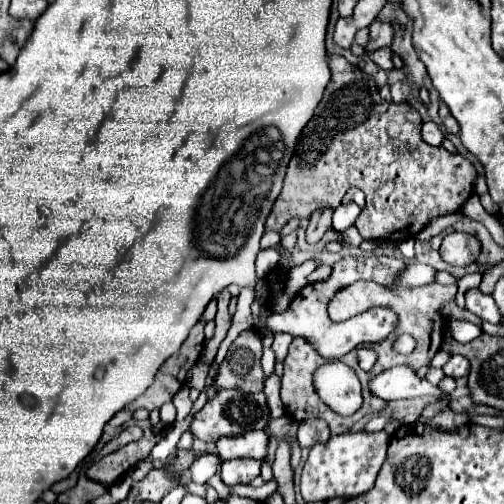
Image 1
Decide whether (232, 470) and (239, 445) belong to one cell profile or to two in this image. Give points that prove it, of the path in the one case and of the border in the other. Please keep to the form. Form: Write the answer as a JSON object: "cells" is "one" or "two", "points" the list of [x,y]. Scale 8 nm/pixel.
{"cells":"two","points":[[222,461],[241,460],[247,458],[250,460],[257,460],[262,462]]}

